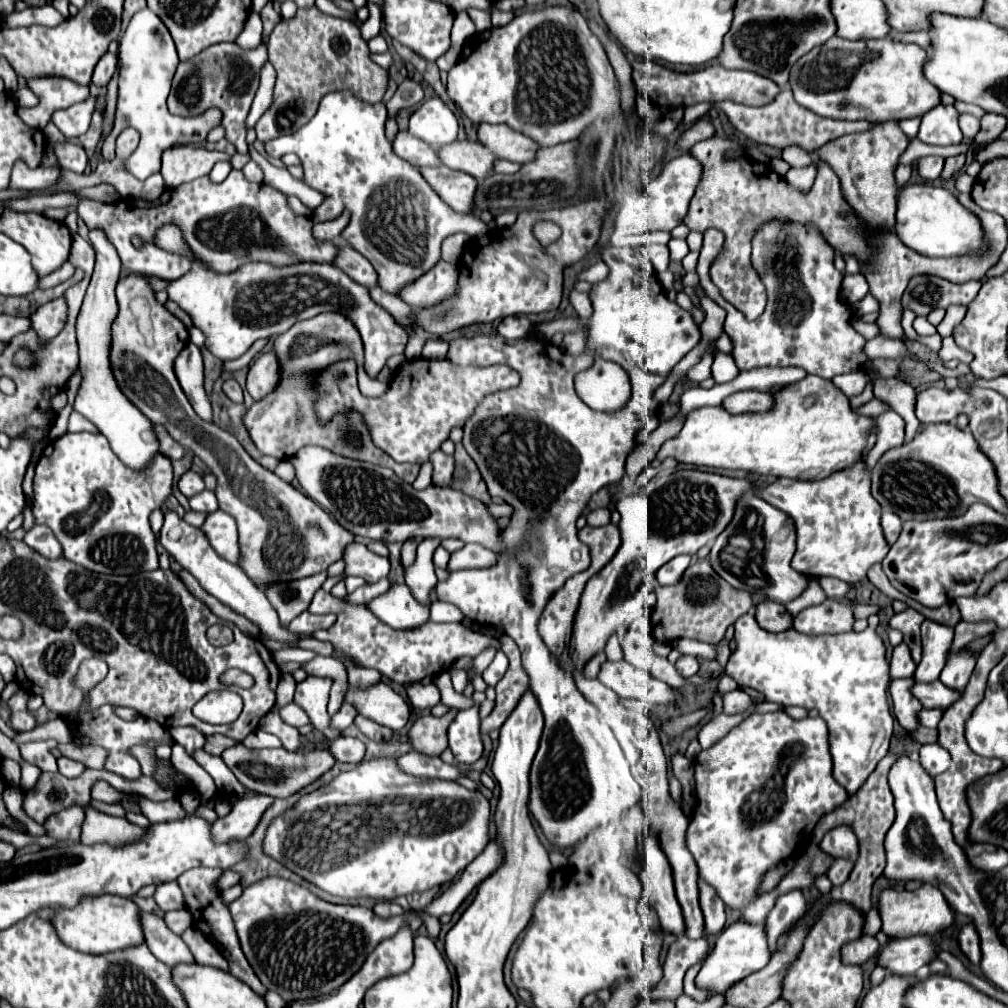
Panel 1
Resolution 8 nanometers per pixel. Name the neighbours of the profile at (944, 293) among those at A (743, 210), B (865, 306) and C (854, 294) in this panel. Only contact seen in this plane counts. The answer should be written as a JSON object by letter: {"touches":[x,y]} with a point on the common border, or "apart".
{"A":{"touches":[934,275]},"B":"apart","C":"apart"}

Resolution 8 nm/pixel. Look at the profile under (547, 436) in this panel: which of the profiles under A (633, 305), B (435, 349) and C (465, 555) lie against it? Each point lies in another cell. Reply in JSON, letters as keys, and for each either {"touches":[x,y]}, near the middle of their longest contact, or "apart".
{"A":{"touches":[610,347]},"B":{"touches":[447,348]},"C":{"touches":[472,568]}}

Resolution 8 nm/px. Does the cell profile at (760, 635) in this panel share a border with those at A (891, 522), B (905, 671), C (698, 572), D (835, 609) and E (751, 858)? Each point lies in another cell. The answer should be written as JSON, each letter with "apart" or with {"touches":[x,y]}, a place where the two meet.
{"A":"apart","B":{"touches":[889,670]},"C":{"touches":[742,615]},"D":{"touches":[819,635]},"E":{"touches":[831,757]}}

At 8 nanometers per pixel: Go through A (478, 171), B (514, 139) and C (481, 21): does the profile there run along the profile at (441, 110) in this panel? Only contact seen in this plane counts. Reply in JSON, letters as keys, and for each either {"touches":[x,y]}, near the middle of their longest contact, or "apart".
{"A":{"touches":[447,143]},"B":"apart","C":"apart"}

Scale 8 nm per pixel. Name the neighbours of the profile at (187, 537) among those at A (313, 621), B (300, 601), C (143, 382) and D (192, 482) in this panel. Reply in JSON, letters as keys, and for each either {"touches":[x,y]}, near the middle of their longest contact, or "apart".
{"A":{"touches":[293,631]},"B":{"touches":[274,609]},"C":{"touches":[249,578]},"D":"apart"}

